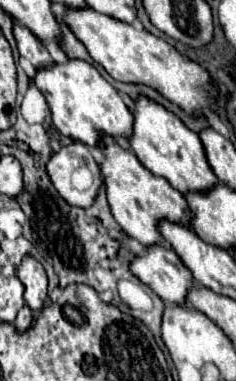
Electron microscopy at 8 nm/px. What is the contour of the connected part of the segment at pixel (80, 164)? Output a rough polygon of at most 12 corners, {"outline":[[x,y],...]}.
{"outline":[[69,144],[47,172],[57,192],[89,208],[103,184],[89,146]]}

